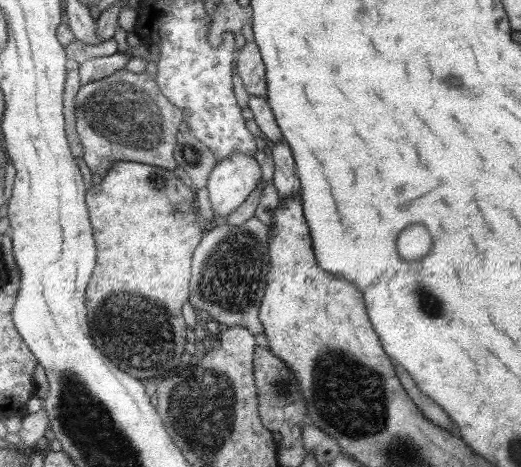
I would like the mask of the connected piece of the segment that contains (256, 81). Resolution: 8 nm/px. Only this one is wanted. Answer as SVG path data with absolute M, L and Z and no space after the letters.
M245 42L239 49L235 70L248 95L267 98L264 66L255 42Z

